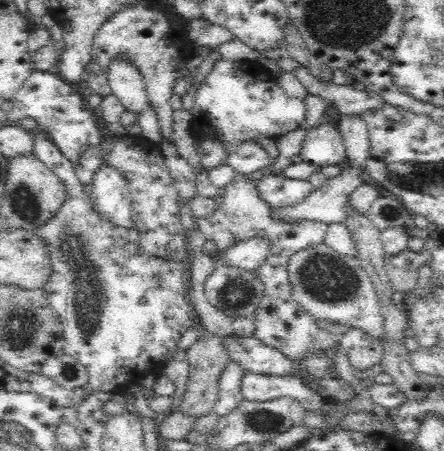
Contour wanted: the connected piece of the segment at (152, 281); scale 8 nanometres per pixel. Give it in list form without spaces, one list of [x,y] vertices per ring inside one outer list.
[[[39,132],[36,137],[33,138],[34,142],[34,155],[41,161],[49,170],[55,172],[57,178],[61,179],[65,183],[65,191],[67,191],[67,200],[63,202],[61,210],[55,214],[55,218],[51,218],[49,222],[45,222],[43,226],[39,226],[35,230],[35,234],[39,235],[47,245],[49,245],[49,260],[53,265],[53,274],[51,274],[50,282],[43,288],[49,304],[57,311],[59,318],[61,319],[62,336],[65,341],[65,354],[69,354],[71,358],[75,358],[77,362],[80,362],[88,371],[88,381],[85,384],[85,388],[90,393],[99,390],[99,392],[109,392],[109,394],[122,394],[126,392],[131,386],[142,385],[143,379],[152,373],[156,373],[162,363],[167,363],[172,354],[178,349],[177,343],[182,334],[190,326],[190,318],[188,317],[188,310],[191,308],[189,301],[187,301],[187,291],[185,291],[185,285],[183,285],[182,270],[185,267],[191,268],[189,262],[170,262],[161,257],[154,257],[153,255],[147,255],[149,257],[149,268],[139,268],[139,258],[135,254],[135,245],[137,242],[129,243],[129,246],[111,246],[115,242],[121,242],[126,237],[127,229],[125,232],[121,232],[121,228],[115,226],[112,222],[97,214],[95,210],[92,210],[92,202],[87,193],[83,192],[82,185],[77,176],[73,172],[73,163],[63,155],[63,152],[59,149],[59,146],[44,132]]]

